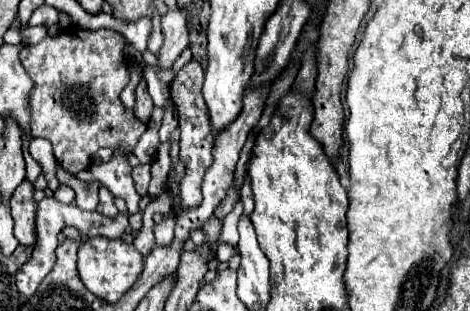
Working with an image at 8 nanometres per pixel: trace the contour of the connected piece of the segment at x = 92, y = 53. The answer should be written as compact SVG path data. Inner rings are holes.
M71 26L61 30L57 36L45 36L37 46L25 46L19 52L21 64L31 74L35 88L31 92L31 134L47 138L53 144L53 154L59 164L69 172L77 174L93 162L93 154L99 148L123 146L133 150L147 126L121 104L121 92L130 81L129 56L123 50L121 34L113 30L83 30Z

